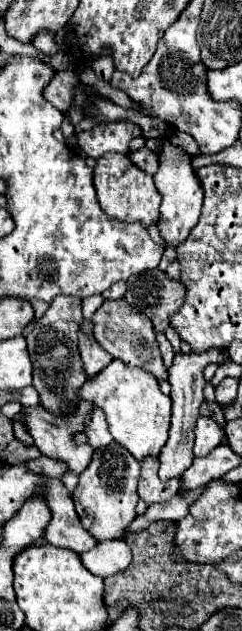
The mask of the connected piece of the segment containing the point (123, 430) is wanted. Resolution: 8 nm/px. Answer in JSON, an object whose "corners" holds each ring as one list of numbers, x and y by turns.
{"corners":[[112,361,96,377,80,387,80,397,102,409,108,421,110,435,128,449,138,461,148,455,158,455,166,443,172,415,172,401,158,387,158,381,146,369,130,369,122,361]]}

